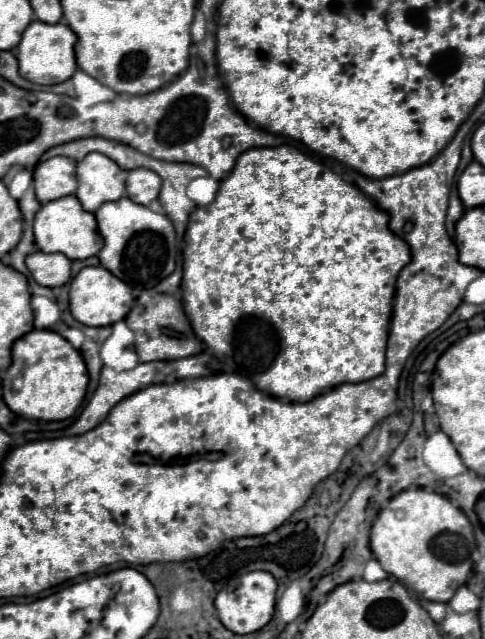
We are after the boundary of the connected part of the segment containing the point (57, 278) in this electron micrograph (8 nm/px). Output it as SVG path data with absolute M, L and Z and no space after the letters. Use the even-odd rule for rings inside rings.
M34 252L26 258L26 266L40 286L56 288L70 280L70 260L62 254Z

